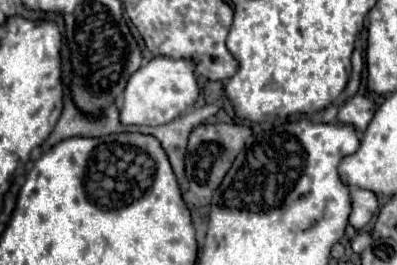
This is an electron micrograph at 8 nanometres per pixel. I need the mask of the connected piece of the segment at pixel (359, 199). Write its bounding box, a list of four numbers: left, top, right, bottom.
[350,186,380,230]

